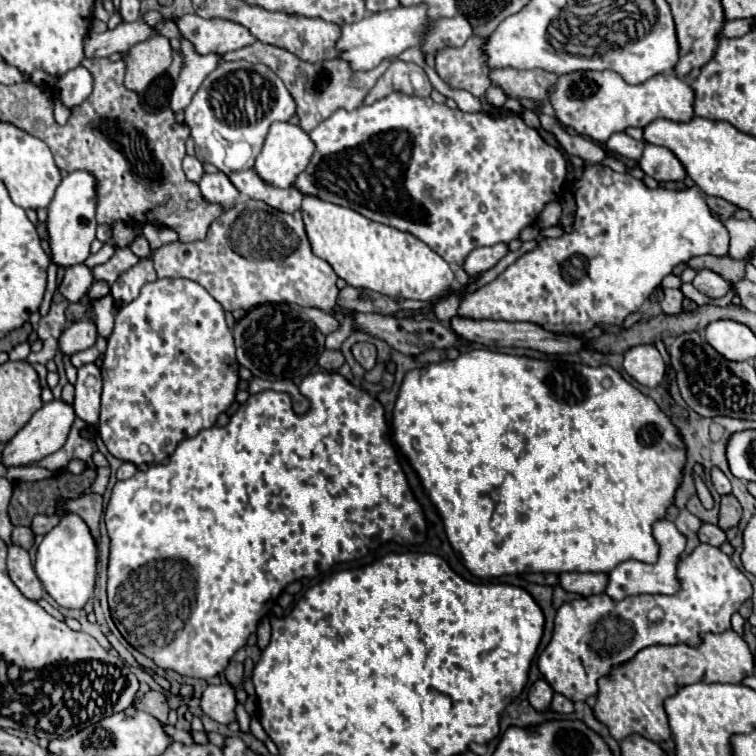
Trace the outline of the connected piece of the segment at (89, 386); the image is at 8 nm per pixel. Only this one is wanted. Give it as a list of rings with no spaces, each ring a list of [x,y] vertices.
[[[94,362],[80,366],[78,382],[76,382],[76,396],[74,396],[74,404],[72,404],[76,416],[86,420],[88,424],[98,424],[100,394],[102,394],[100,368]]]

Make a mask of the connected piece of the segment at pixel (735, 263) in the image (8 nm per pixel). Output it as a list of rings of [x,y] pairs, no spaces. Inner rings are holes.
[[[706,254],[706,256],[696,256],[696,258],[692,258],[688,264],[690,264],[694,270],[704,270],[704,268],[708,268],[708,270],[720,274],[724,280],[734,282],[734,284],[740,282],[740,280],[746,276],[746,272],[744,272],[746,260],[732,260],[730,256],[710,256],[710,254]]]

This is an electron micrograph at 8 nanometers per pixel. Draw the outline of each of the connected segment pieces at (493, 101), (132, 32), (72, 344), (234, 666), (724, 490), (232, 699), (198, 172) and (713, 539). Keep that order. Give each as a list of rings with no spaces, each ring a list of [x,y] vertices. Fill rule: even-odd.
[[[492,86],[486,90],[486,94],[484,94],[484,96],[486,96],[488,104],[490,104],[490,106],[494,106],[494,108],[500,108],[500,106],[504,104],[504,100],[506,100],[506,96],[504,96],[498,88],[492,88]]]
[[[142,18],[130,24],[122,22],[118,24],[118,28],[106,30],[104,34],[90,32],[84,38],[84,56],[86,58],[106,58],[106,56],[112,56],[114,52],[126,54],[130,46],[134,46],[136,42],[148,40],[154,34],[156,32],[152,32],[152,28],[148,28]]]
[[[80,320],[66,326],[58,336],[58,350],[64,356],[72,356],[80,350],[90,348],[96,342],[96,326],[92,320]]]
[[[230,662],[226,668],[226,678],[230,684],[240,684],[244,678],[244,666],[238,662]]]
[[[712,470],[712,482],[714,482],[714,488],[720,496],[726,496],[726,494],[732,494],[732,488],[730,488],[730,482],[728,478],[720,472],[720,470]]]
[[[218,684],[218,686],[208,686],[202,694],[202,710],[208,714],[212,720],[220,724],[230,724],[236,722],[236,696],[234,688],[230,684]]]
[[[186,156],[184,158],[184,174],[190,182],[200,182],[204,170],[202,170],[202,164],[194,158],[194,156]]]
[[[704,524],[698,530],[698,538],[700,538],[700,542],[706,542],[706,544],[716,546],[716,548],[720,548],[726,542],[724,530],[720,526],[714,526],[714,524]]]

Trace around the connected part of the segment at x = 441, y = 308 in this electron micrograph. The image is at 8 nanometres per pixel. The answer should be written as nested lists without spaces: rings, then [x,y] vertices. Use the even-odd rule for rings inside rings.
[[[460,292],[448,296],[446,300],[436,302],[436,304],[434,304],[434,314],[436,314],[436,318],[438,318],[440,322],[448,322],[452,316],[456,316],[458,306],[460,306]]]

